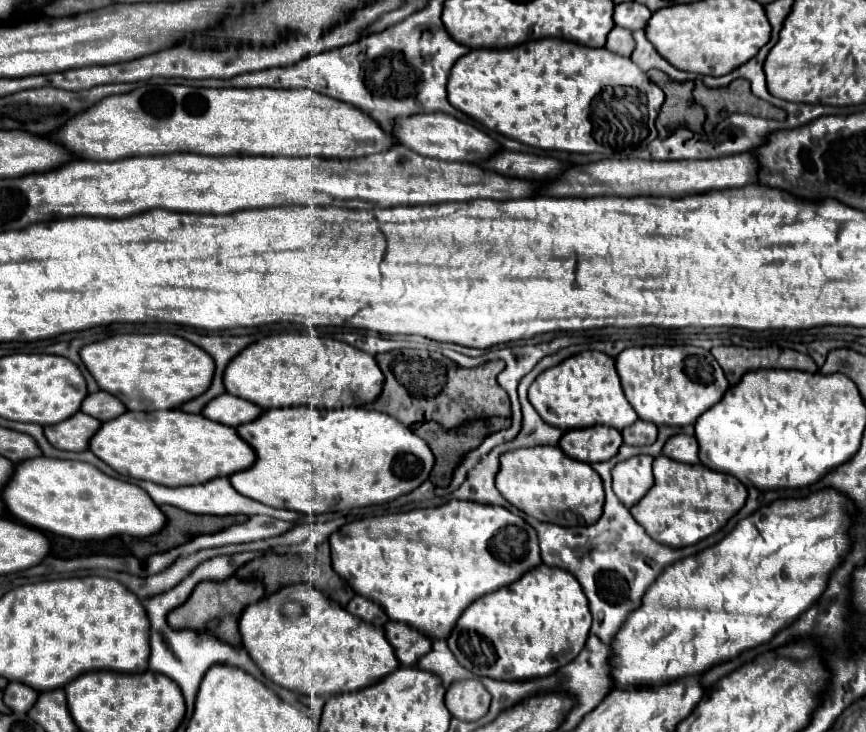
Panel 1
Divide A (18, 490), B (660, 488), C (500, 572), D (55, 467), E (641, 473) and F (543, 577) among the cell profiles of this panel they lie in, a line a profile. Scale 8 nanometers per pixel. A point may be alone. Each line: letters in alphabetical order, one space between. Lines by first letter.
A D
B
C
E
F

